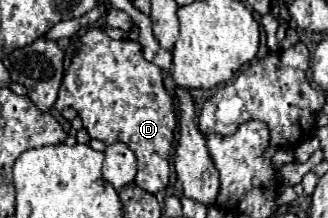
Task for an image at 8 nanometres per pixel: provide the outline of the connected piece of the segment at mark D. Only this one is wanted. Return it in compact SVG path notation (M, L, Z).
M88 30L76 40L76 48L78 54L70 60L54 108L76 108L88 134L108 146L114 142L128 144L138 158L134 182L152 194L164 190L170 174L168 160L176 130L176 114L172 96L162 82L162 70L146 62L140 42L114 40L106 32Z

